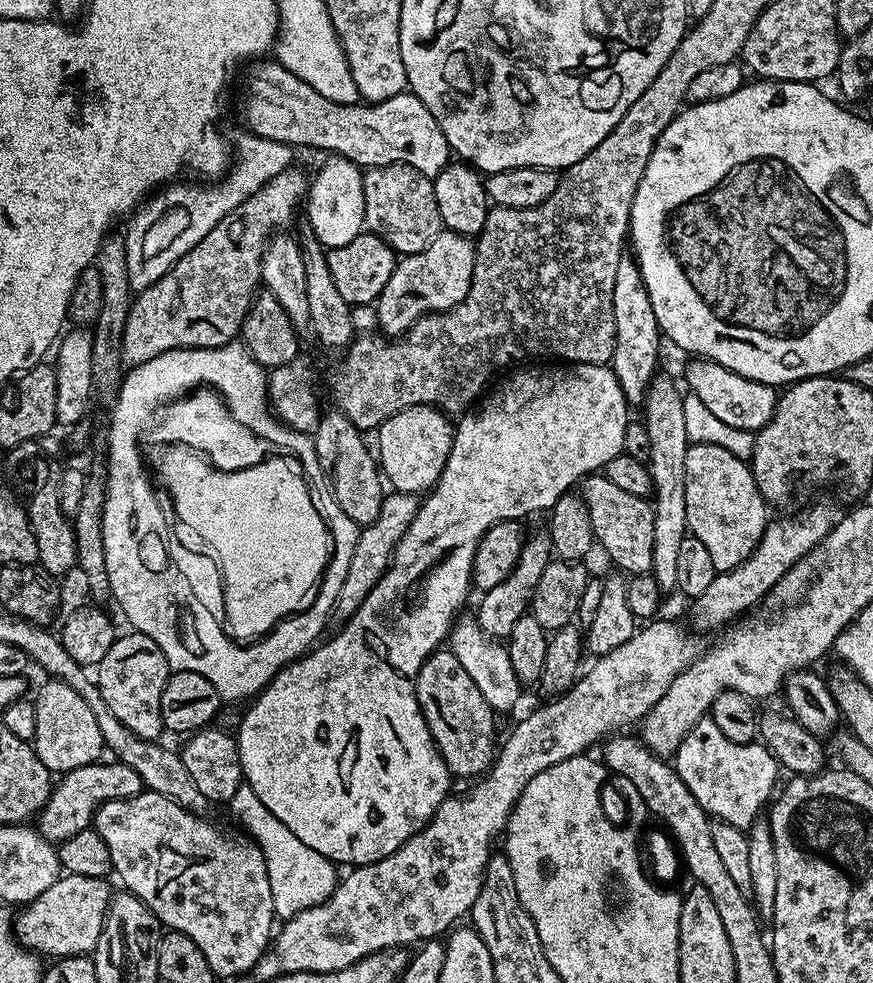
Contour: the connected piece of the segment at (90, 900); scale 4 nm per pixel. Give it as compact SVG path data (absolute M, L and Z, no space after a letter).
M61 875L59 880L45 890L38 899L23 909L21 916L14 920L16 943L41 957L63 958L86 956L96 951L96 943L104 929L104 917L108 915L114 895L108 889L107 879L86 878L85 876Z

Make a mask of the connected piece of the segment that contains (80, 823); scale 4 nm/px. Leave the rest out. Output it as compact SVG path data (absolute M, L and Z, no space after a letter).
M119 762L104 763L78 766L78 770L63 773L61 780L64 781L61 784L59 781L53 787L50 798L38 817L38 831L42 838L58 846L66 838L74 838L74 834L93 827L96 811L106 802L134 798L139 792L145 791L142 778L130 766Z

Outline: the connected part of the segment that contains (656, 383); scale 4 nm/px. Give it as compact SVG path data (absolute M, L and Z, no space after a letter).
M657 374L648 383L648 393L644 395L642 405L642 421L649 435L648 473L652 475L654 491L654 562L650 574L664 594L677 591L678 553L682 538L689 535L686 522L686 454L690 443L686 434L684 399L670 377Z

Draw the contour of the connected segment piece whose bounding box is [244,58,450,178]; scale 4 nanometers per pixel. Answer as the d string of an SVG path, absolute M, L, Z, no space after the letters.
M261 59L249 68L252 69L244 84L244 120L248 123L245 124L247 131L256 136L274 138L276 142L286 142L293 146L305 144L308 148L321 148L324 154L344 156L364 170L387 164L409 164L424 176L435 178L450 163L450 149L446 134L442 134L442 126L438 126L434 114L430 114L430 110L426 110L424 103L410 90L394 94L394 98L375 102L339 104L330 102L330 98L322 98L314 86L306 86L298 74L290 74L290 70L286 70L286 66L275 59Z

